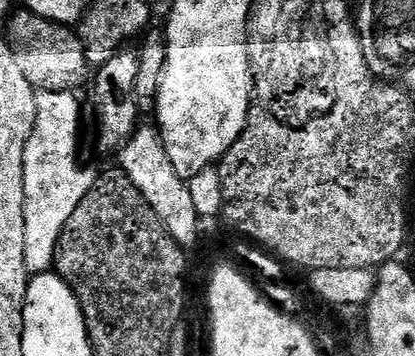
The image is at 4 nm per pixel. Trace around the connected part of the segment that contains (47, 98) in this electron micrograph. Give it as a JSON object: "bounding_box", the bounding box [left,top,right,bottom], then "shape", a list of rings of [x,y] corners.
{"bounding_box":[24,91,96,276],"shape":[[[41,91],[36,100],[36,124],[24,152],[24,264],[30,276],[47,273],[53,267],[64,224],[96,181],[96,174],[85,170],[78,159],[78,121],[82,114],[74,98],[68,91]]]}

